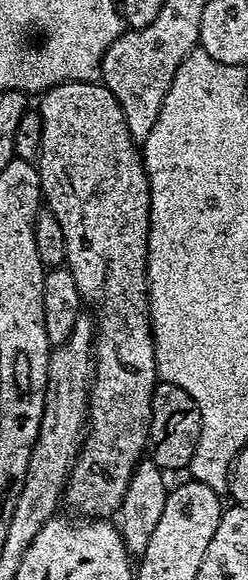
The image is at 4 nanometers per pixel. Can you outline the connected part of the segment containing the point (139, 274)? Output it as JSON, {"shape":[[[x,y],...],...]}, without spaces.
{"shape":[[[102,82],[93,83],[59,83],[48,91],[42,92],[43,99],[37,104],[37,110],[43,119],[43,147],[39,150],[37,166],[41,177],[41,189],[45,200],[46,210],[61,221],[61,233],[65,233],[67,242],[67,270],[73,273],[73,281],[79,290],[79,296],[83,298],[88,308],[95,310],[93,330],[95,341],[93,344],[93,378],[89,384],[87,396],[87,414],[89,416],[85,424],[85,438],[82,440],[79,453],[75,457],[75,464],[71,472],[67,474],[67,486],[65,488],[65,503],[75,511],[80,511],[83,517],[107,517],[118,512],[123,505],[123,498],[129,489],[129,483],[137,465],[144,458],[145,448],[149,443],[149,428],[151,426],[151,402],[155,392],[155,384],[159,379],[159,370],[155,360],[155,332],[151,329],[151,305],[149,302],[149,288],[147,286],[147,238],[151,228],[151,180],[147,170],[143,167],[143,156],[137,146],[137,140],[129,133],[129,125],[125,121],[125,113],[121,113],[121,105],[117,97]]]}

